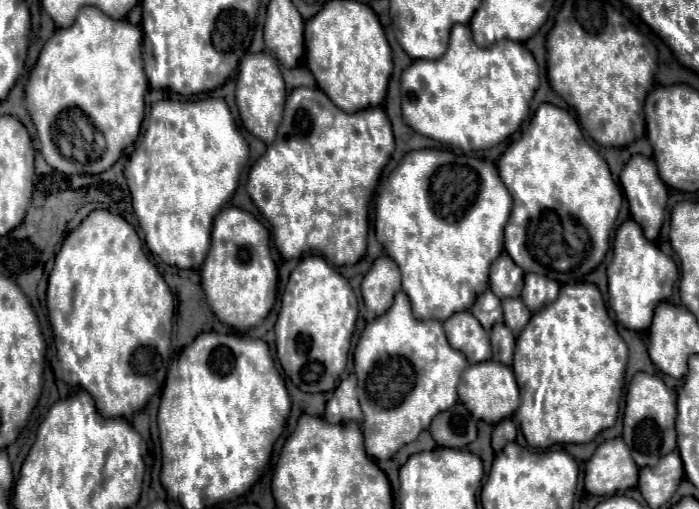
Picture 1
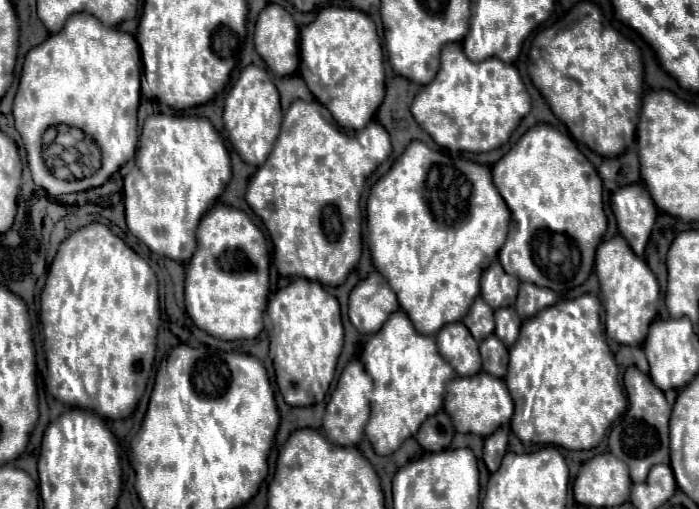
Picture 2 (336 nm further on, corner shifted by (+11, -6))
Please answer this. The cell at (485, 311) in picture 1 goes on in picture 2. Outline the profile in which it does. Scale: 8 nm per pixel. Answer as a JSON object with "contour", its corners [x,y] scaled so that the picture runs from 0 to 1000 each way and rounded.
{"contour":[[[682,583],[668,615],[668,623],[662,627],[662,635],[671,642],[674,658],[682,670],[691,670],[694,662],[700,662],[708,650],[708,631],[705,631],[705,607],[688,587]]]}

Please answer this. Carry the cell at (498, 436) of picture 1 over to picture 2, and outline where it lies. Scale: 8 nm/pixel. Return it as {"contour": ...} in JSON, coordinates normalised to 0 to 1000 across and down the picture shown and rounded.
{"contour":[[[708,847],[705,855],[700,855],[694,862],[694,882],[691,882],[691,902],[694,902],[694,914],[697,921],[705,929],[711,925],[720,894],[725,886],[725,851],[722,847]]]}

